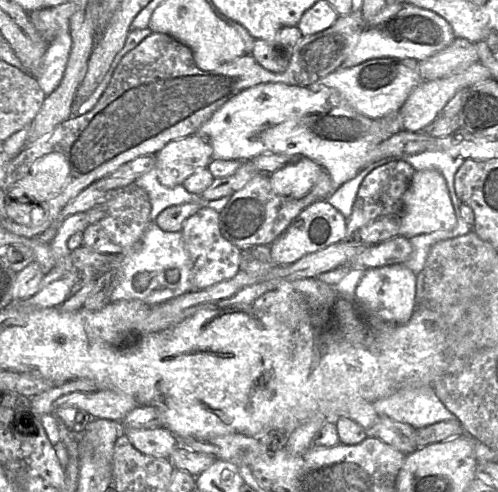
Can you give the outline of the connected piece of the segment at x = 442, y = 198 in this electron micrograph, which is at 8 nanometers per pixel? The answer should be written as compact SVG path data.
M437 170L416 171L405 197L405 214L399 234L407 239L428 234L438 230L452 230L456 217L451 203L446 181Z

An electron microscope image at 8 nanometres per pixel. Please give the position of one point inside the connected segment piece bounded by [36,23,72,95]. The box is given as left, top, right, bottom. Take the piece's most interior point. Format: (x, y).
(50, 74)

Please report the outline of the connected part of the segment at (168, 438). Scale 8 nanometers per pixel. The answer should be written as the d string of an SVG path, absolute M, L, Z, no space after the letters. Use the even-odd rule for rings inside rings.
M163 427L154 429L124 428L123 434L128 437L137 450L148 456L169 458L178 446L178 438Z

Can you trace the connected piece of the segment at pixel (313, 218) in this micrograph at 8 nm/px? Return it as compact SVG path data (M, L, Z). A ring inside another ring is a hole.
M326 199L316 200L304 208L270 244L271 257L279 266L291 265L307 254L343 241L346 228L347 219L337 209L330 205Z

